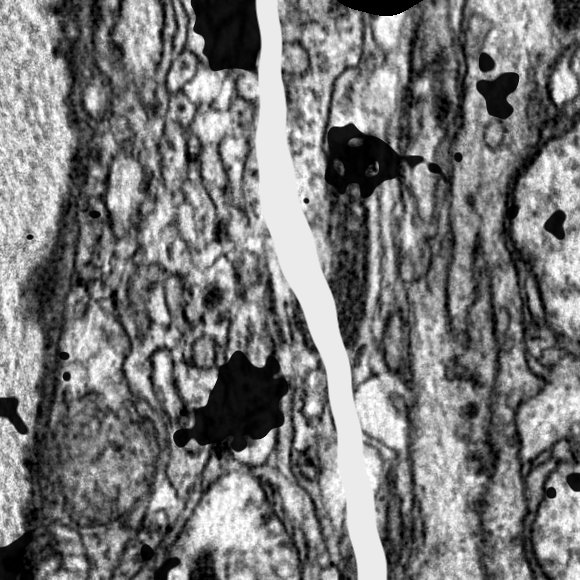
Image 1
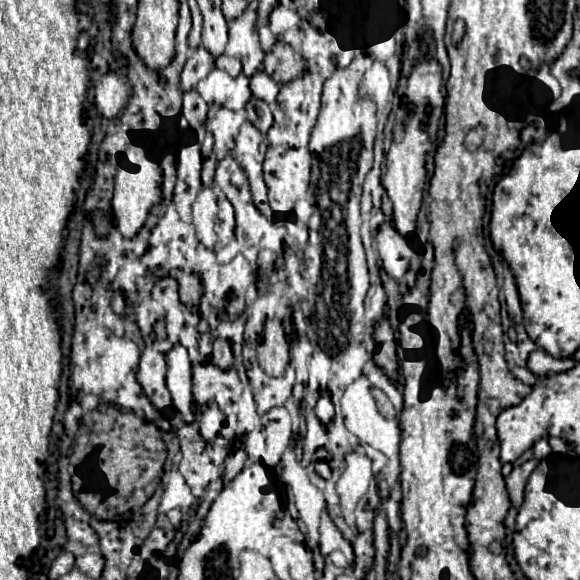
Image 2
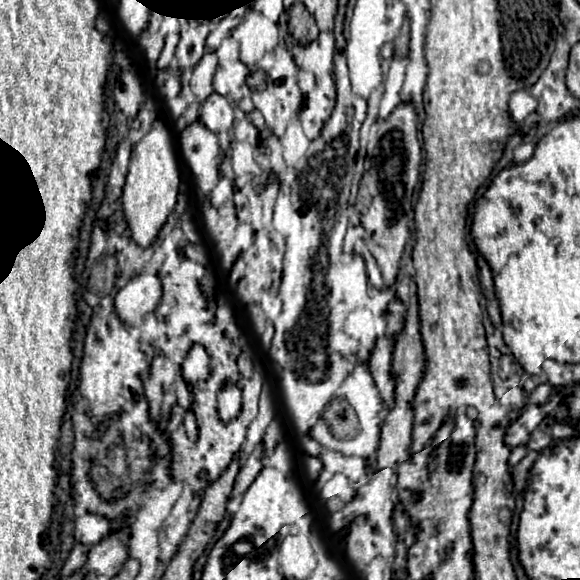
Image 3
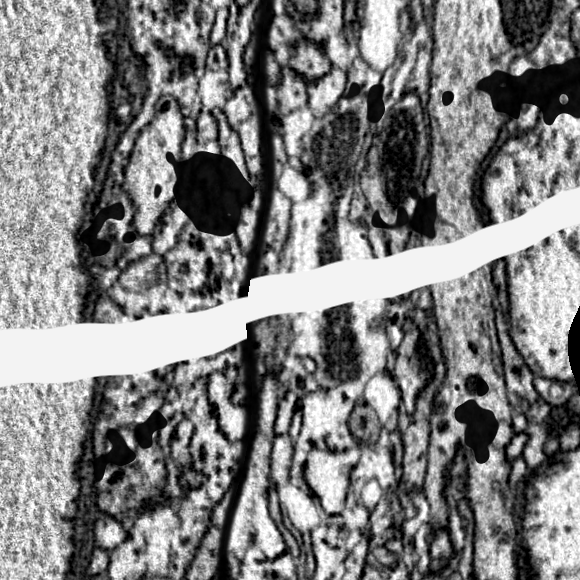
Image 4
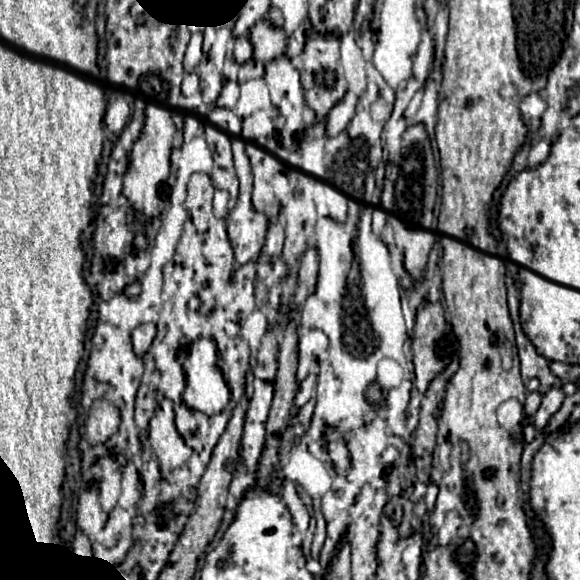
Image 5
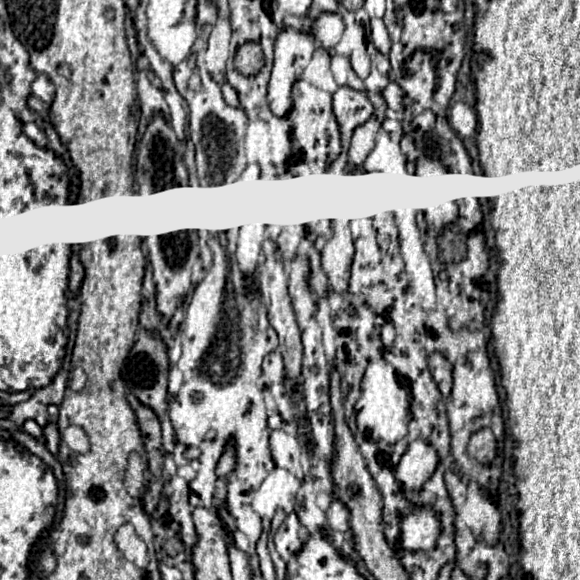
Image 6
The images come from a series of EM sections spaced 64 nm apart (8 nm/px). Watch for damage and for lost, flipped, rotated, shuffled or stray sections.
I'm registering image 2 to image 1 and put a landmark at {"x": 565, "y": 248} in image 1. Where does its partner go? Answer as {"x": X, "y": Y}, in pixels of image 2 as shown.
{"x": 543, "y": 251}

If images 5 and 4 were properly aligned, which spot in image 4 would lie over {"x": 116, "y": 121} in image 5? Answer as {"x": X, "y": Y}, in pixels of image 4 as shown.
{"x": 124, "y": 118}

